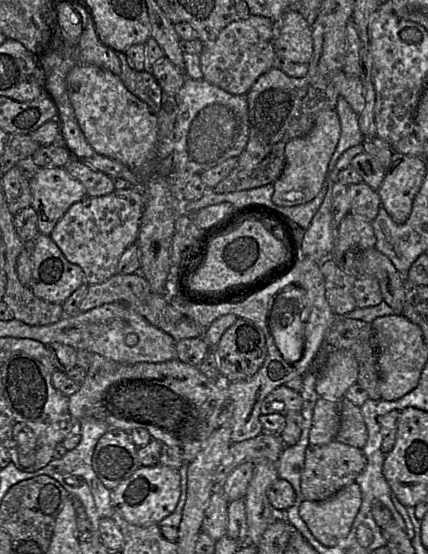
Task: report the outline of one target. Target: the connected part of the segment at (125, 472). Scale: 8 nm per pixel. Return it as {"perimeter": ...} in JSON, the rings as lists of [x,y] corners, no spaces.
{"perimeter":[[[112,429],[100,437],[91,465],[106,488],[113,490],[141,467],[137,451],[129,431]]]}

